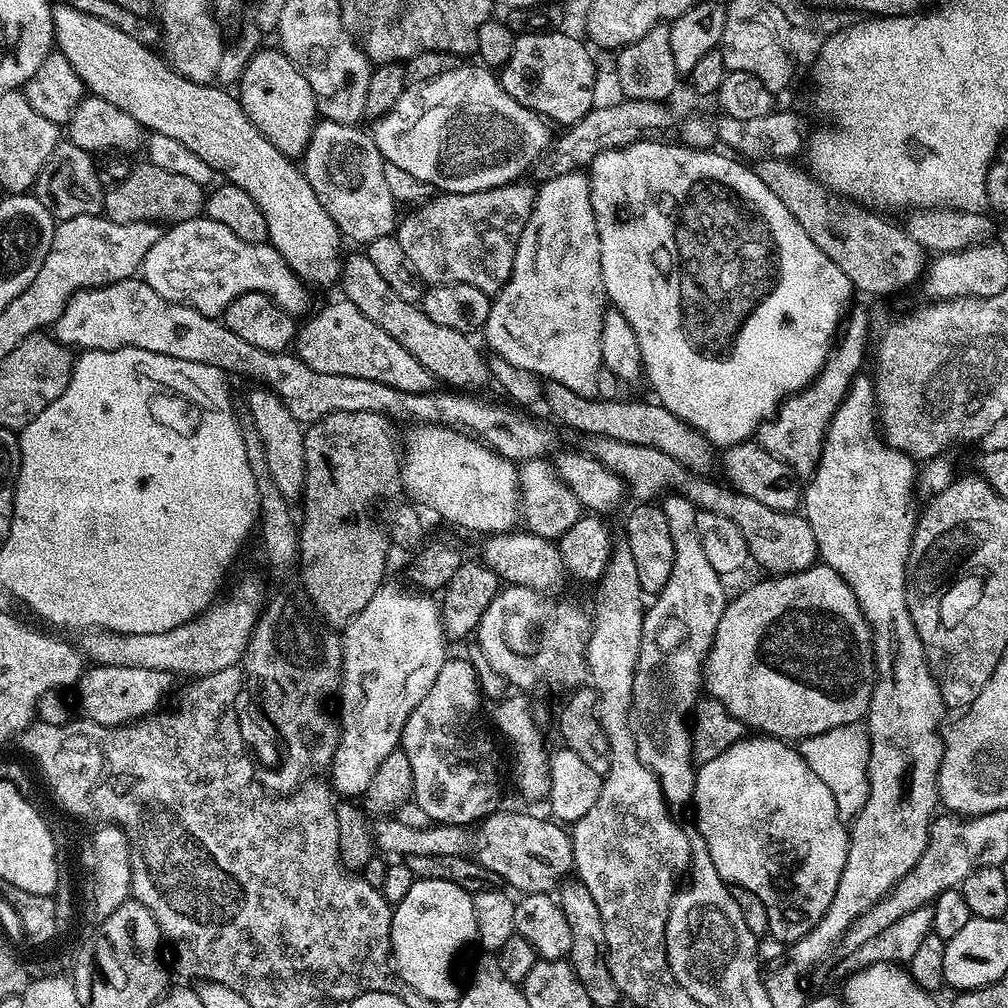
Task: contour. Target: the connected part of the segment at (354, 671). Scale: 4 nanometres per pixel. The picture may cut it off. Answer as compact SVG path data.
M391 586L380 588L378 594L366 602L364 609L348 621L342 632L342 670L338 693L340 741L332 759L330 784L344 798L363 797L370 786L370 778L374 778L374 770L382 766L382 758L399 749L400 735L410 714L418 702L426 698L426 690L434 686L434 678L438 678L438 670L442 670L446 659L446 637L437 601L423 591L411 591Z

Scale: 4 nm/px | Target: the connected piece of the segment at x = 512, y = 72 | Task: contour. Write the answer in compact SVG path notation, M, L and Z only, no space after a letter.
M564 30L517 35L510 58L498 69L502 90L553 125L576 124L593 109L596 96L596 64L588 53L589 45L581 40L567 36Z

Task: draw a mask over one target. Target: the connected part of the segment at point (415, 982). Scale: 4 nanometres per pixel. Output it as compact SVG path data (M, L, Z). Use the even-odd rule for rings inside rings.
M413 879L406 898L392 910L392 959L400 977L418 994L426 994L426 998L435 1000L437 1005L444 1006L447 1000L455 1001L458 987L452 981L452 959L463 944L476 940L476 915L472 893L462 890L462 886L454 886L454 882L441 880Z

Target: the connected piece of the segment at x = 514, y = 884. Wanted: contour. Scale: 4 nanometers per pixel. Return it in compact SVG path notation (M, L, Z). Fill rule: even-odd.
M497 810L493 816L480 821L480 833L474 836L474 859L486 869L494 871L509 889L517 893L555 893L565 879L563 876L574 868L569 829L552 818L543 820L528 812L504 811Z

